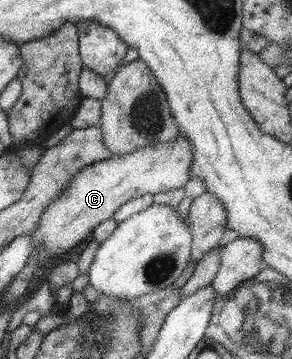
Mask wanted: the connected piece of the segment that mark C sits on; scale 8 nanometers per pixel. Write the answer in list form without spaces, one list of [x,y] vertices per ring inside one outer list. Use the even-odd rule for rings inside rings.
[[[178,130],[176,138],[170,142],[136,148],[124,156],[110,156],[80,169],[68,181],[64,191],[60,191],[60,195],[56,195],[56,199],[42,212],[36,229],[30,233],[32,253],[34,250],[40,252],[34,259],[36,267],[42,266],[48,258],[68,252],[84,238],[91,237],[92,229],[103,220],[112,218],[126,200],[183,187],[190,178],[190,161],[190,142]]]

